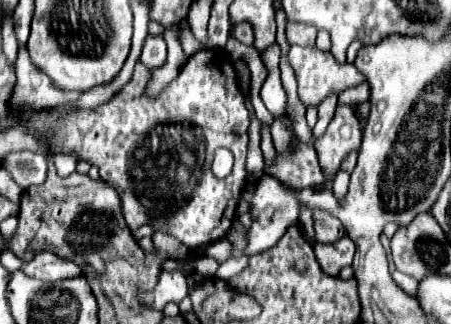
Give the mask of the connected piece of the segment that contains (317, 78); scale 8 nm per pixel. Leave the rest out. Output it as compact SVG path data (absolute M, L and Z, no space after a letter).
M291 46L289 48L289 64L295 70L298 96L305 107L316 106L329 94L339 93L341 90L345 90L349 86L357 86L365 80L353 64L337 64L337 60L333 60L331 50L319 50L315 46L313 48Z

